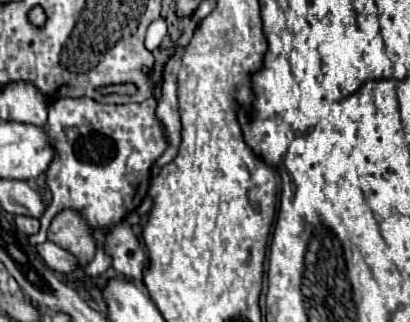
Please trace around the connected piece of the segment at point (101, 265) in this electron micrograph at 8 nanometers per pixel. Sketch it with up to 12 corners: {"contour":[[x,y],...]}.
{"contour":[[99,244],[93,262],[85,268],[89,278],[111,268],[111,256]]}

